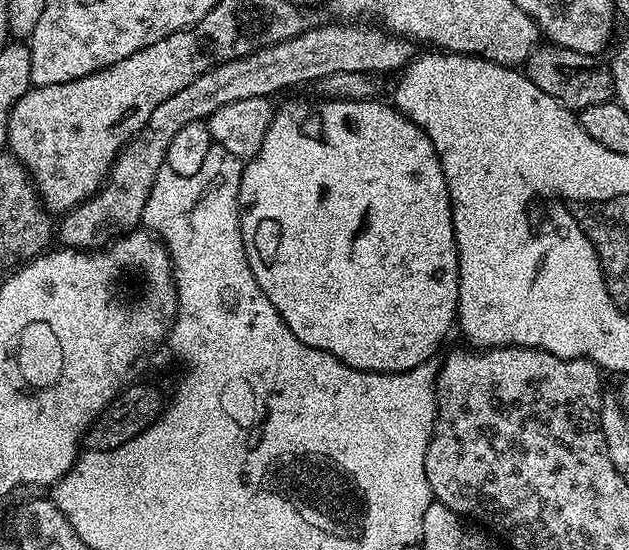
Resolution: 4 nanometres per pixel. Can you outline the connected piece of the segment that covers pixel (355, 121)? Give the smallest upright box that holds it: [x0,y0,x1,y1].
[239,99,459,373]

